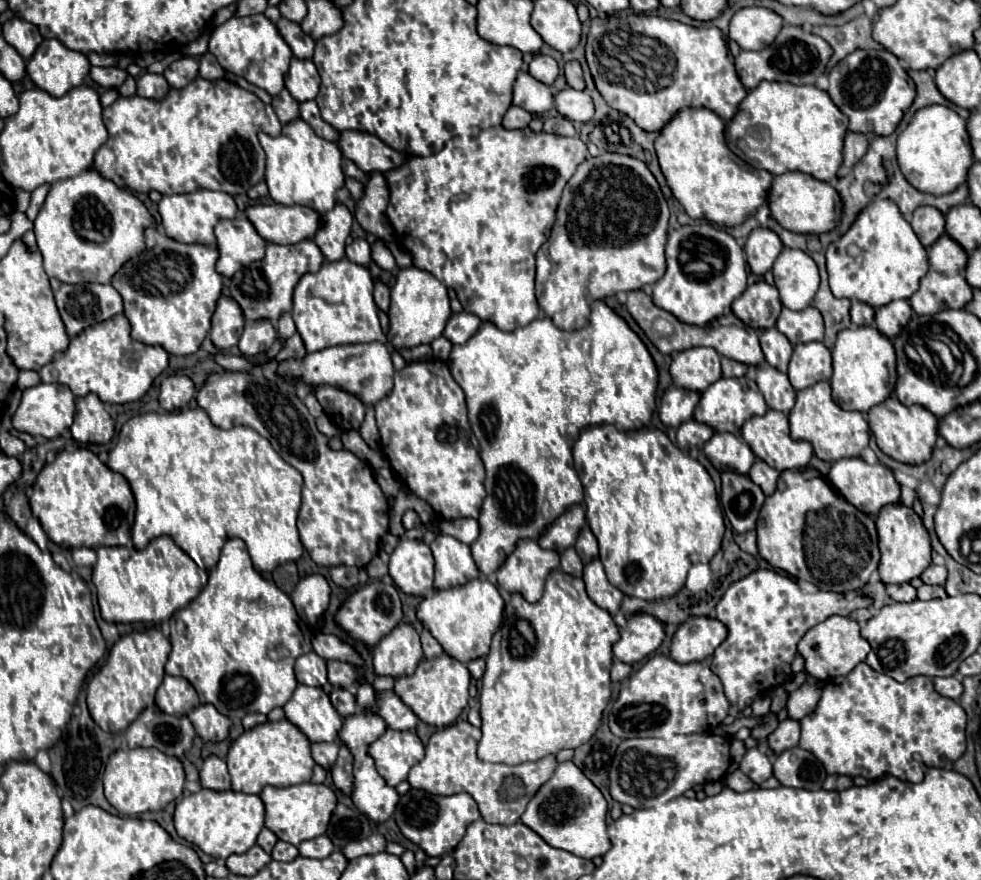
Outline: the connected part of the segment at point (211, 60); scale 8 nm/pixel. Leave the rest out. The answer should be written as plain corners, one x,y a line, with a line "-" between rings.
205,53
201,59
199,59
201,67
199,67
199,75
203,79
221,79
225,75
223,67
217,63
217,59
211,55
211,53

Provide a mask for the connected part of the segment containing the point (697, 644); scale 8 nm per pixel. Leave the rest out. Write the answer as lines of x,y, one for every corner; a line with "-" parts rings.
689,617
673,635
671,657
677,663
703,661
725,641
725,625
713,617

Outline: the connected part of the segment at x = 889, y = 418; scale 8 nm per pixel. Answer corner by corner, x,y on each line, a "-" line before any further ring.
891,395
889,399
885,399
885,403
879,403
867,415
869,415
871,433
875,435
879,449
889,457
893,457
895,461
919,465
931,457
931,451
937,439
937,417
929,409
921,405
905,407
899,403
895,395

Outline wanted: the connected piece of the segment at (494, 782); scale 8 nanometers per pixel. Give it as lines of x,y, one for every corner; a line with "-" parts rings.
457,721
451,727
433,733
425,747
425,757
411,767
407,781
411,783
411,787
429,791
433,795
469,793
477,801
483,821
513,825
523,815
525,803
529,803
529,799
537,793
537,787
541,787
541,783
545,783
553,775
557,761
553,755
547,755
539,761
523,763
517,767
503,763
485,765
477,757
479,739
481,731
467,721

